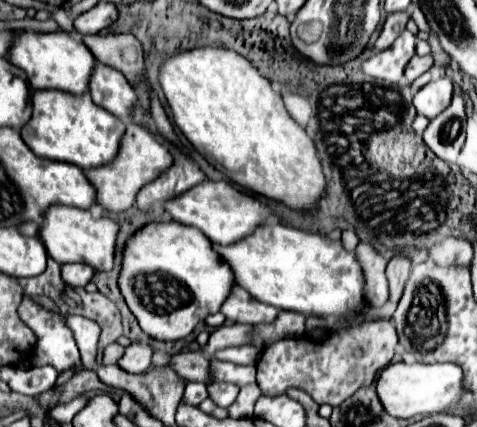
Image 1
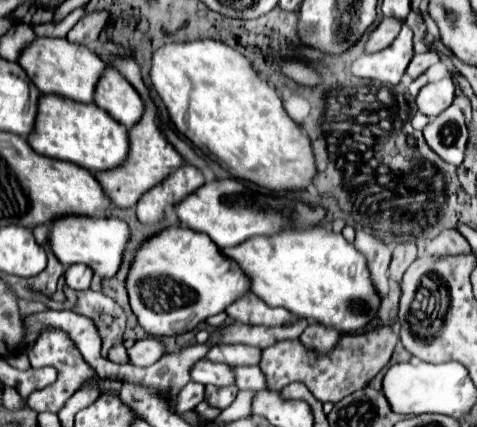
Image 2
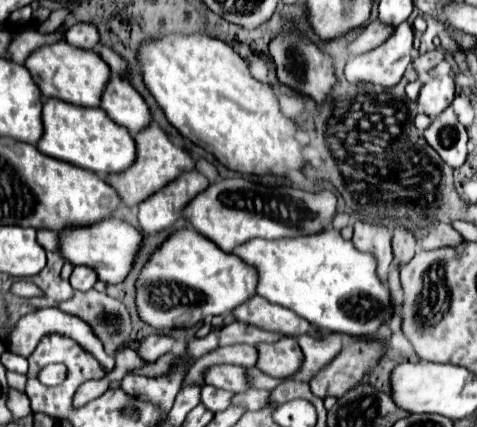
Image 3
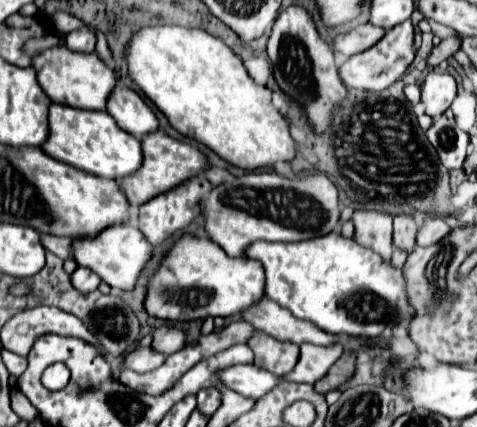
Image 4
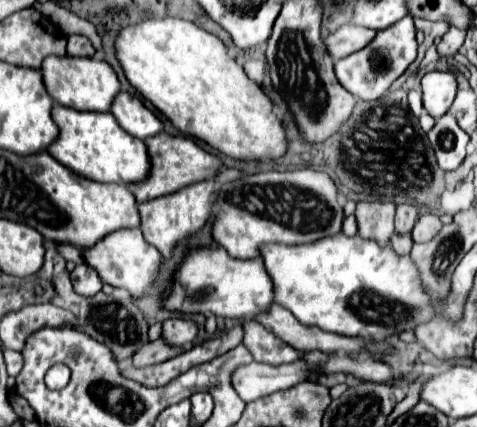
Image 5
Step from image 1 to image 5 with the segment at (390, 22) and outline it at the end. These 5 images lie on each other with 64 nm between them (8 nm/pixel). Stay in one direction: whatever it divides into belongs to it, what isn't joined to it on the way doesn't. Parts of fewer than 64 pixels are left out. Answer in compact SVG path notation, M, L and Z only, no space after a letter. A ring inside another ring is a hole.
M352 24L342 26L326 38L326 48L334 60L340 60L348 54L358 52L360 48L366 48L368 42L372 42L372 36L376 36L376 30L360 28L360 26L352 26Z

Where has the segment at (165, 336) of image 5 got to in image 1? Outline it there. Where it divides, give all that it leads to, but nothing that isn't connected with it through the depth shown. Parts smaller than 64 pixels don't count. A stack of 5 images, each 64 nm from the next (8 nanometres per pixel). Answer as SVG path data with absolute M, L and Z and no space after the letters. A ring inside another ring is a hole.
M132 342L132 344L124 350L124 356L118 360L118 366L120 366L124 372L140 374L140 372L144 372L144 370L150 366L152 354L154 354L154 350L152 350L150 344L146 344L146 342Z

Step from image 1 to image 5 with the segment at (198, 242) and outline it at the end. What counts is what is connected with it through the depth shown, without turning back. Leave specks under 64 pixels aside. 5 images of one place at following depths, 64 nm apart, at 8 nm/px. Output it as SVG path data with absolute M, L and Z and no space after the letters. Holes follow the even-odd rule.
M200 246L188 250L178 266L170 288L164 292L160 306L182 314L214 314L222 318L254 318L270 308L274 298L272 280L266 274L262 258L236 260L222 246Z

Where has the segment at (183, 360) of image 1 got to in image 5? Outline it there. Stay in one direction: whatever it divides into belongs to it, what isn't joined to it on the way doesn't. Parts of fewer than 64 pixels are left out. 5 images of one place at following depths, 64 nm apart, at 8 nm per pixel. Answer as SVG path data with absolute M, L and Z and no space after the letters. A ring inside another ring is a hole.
M302 360L284 364L280 368L252 362L236 368L236 372L232 374L232 386L244 402L252 402L272 392L290 388L292 384L298 384L302 380L306 380L306 366Z

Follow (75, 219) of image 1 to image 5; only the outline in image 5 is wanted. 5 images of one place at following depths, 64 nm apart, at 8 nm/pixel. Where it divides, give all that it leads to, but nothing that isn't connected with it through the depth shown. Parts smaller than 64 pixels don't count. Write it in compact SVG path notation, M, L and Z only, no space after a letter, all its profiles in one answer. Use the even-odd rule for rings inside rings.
M124 228L124 232L112 232L112 236L106 236L96 244L96 248L90 248L88 252L82 252L84 262L98 272L102 282L114 286L114 288L124 288L132 296L142 296L148 286L154 284L158 266L160 266L160 252L148 244L142 238L142 232L138 228Z

